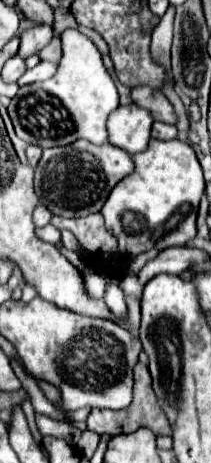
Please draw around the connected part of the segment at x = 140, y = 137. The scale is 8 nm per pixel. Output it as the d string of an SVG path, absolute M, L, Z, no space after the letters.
M136 103L118 107L108 117L110 143L128 151L130 155L140 153L148 147L152 123L154 123L152 113L148 113L148 109Z

